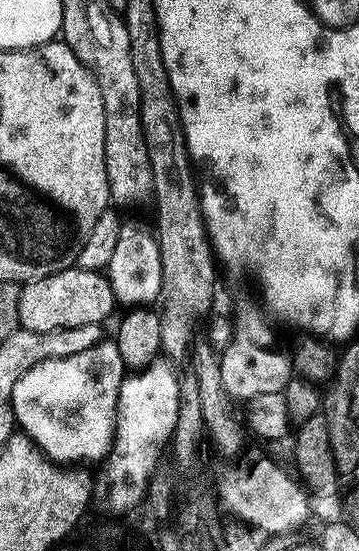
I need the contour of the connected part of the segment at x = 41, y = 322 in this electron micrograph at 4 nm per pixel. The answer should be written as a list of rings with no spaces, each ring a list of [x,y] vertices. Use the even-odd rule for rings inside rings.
[[[75,266],[39,280],[25,281],[18,294],[18,323],[24,330],[33,332],[102,324],[113,308],[116,308],[116,301],[105,275]]]

